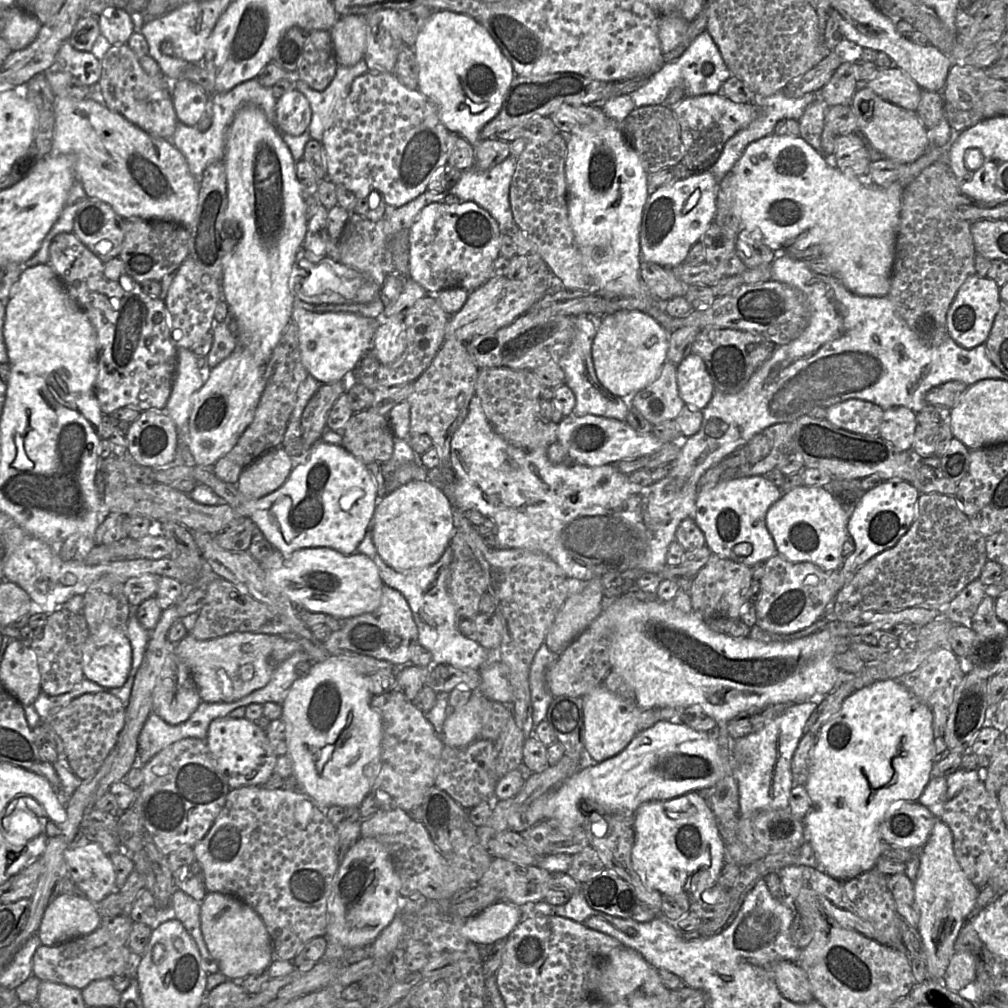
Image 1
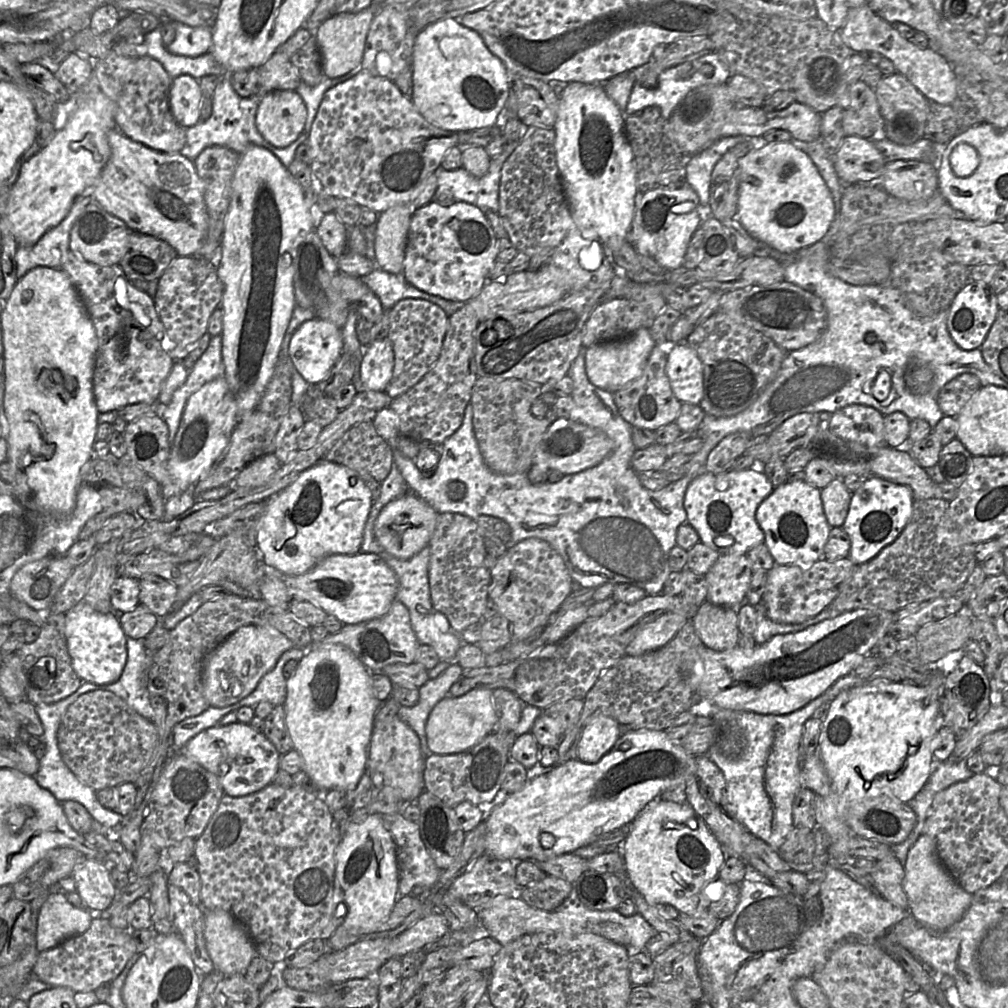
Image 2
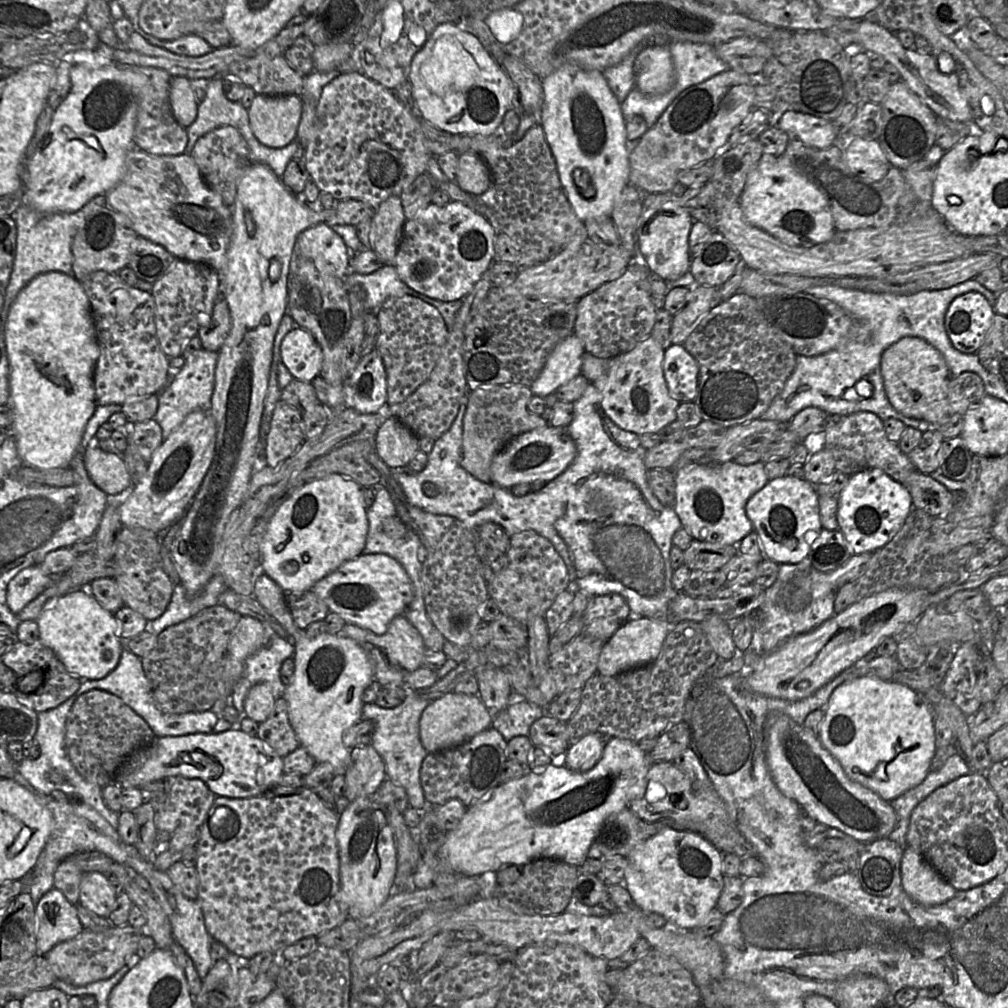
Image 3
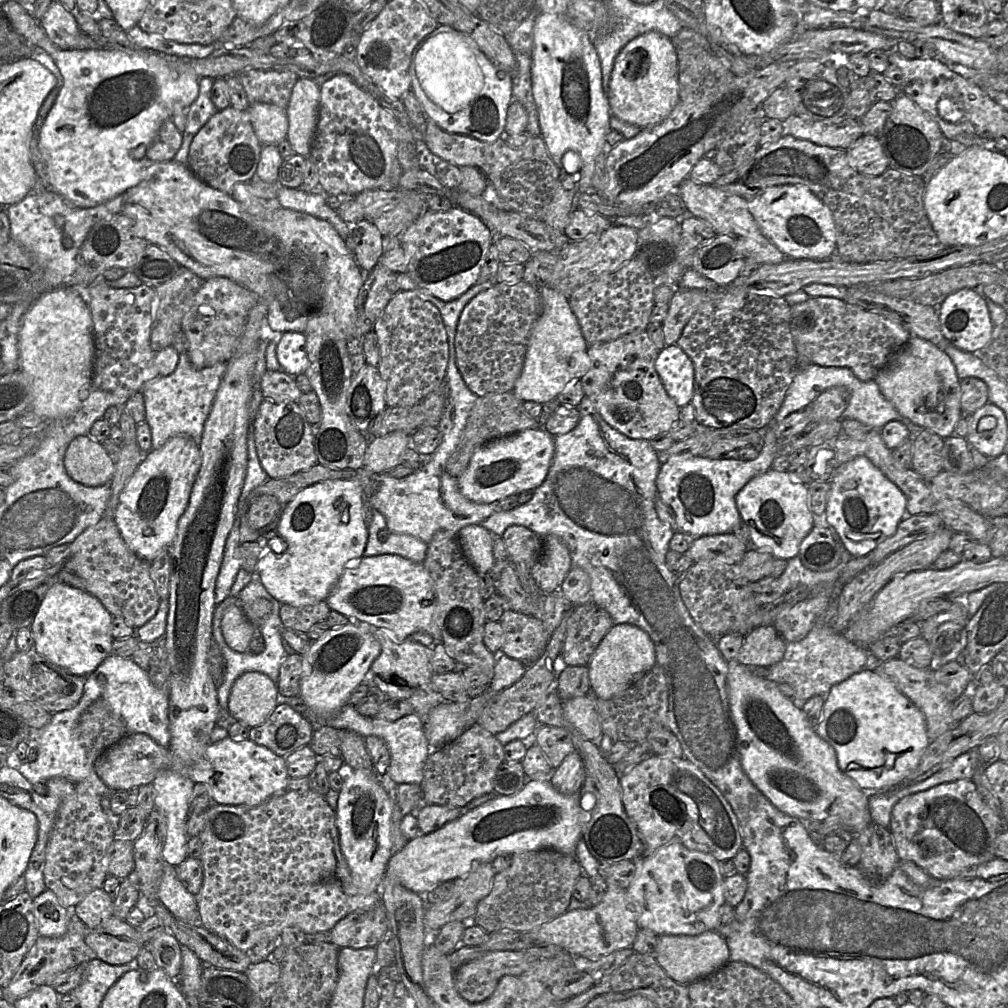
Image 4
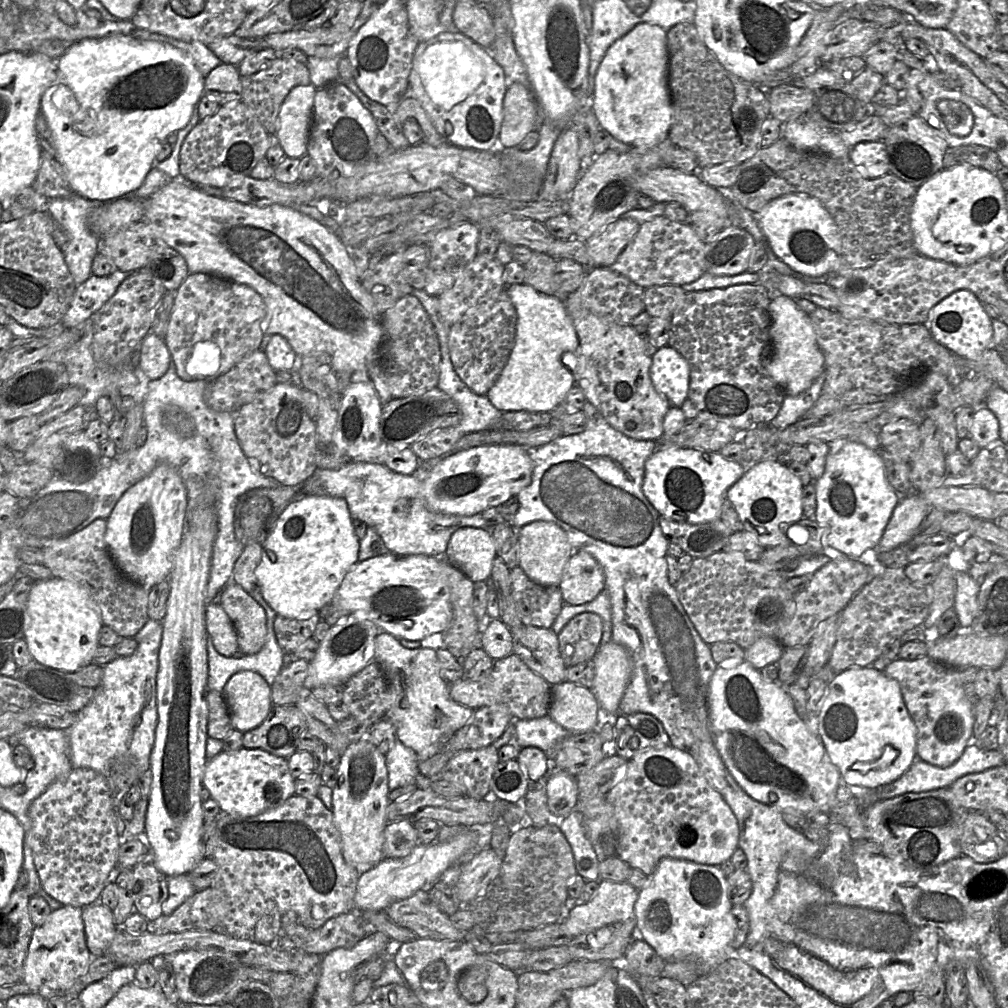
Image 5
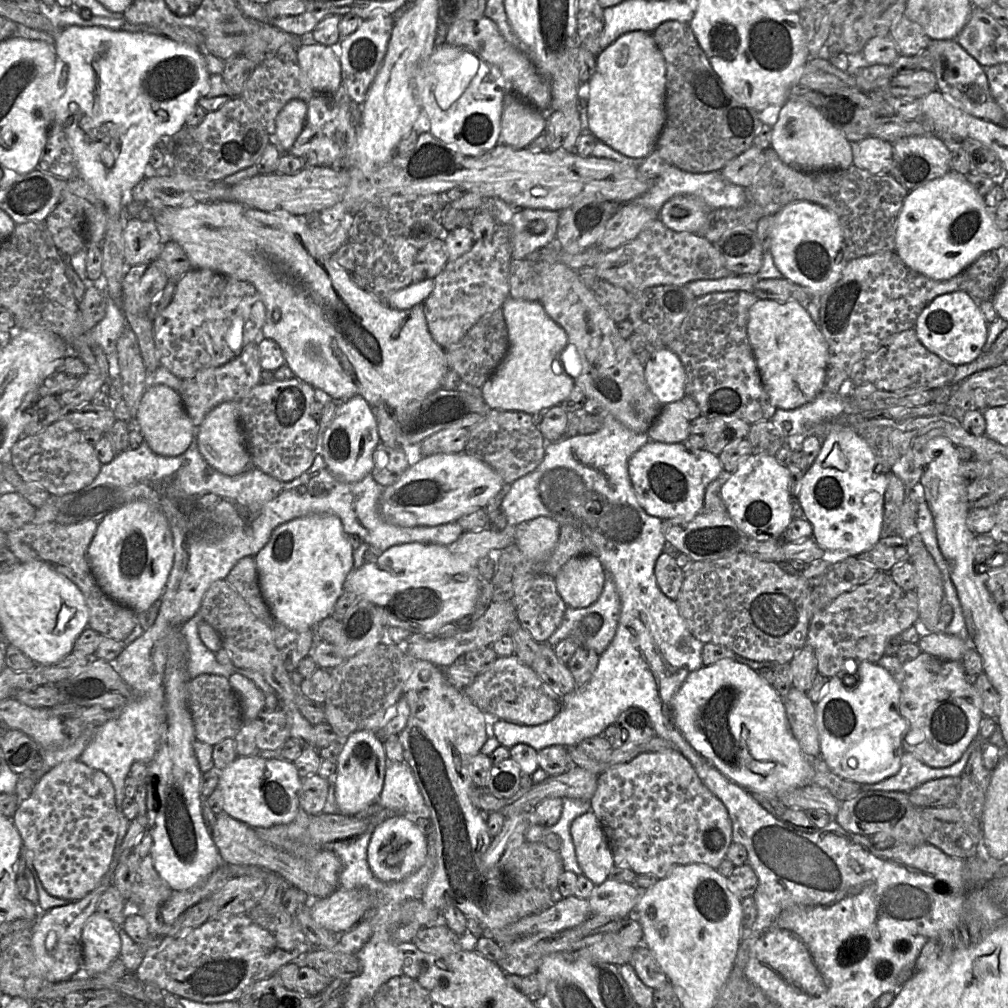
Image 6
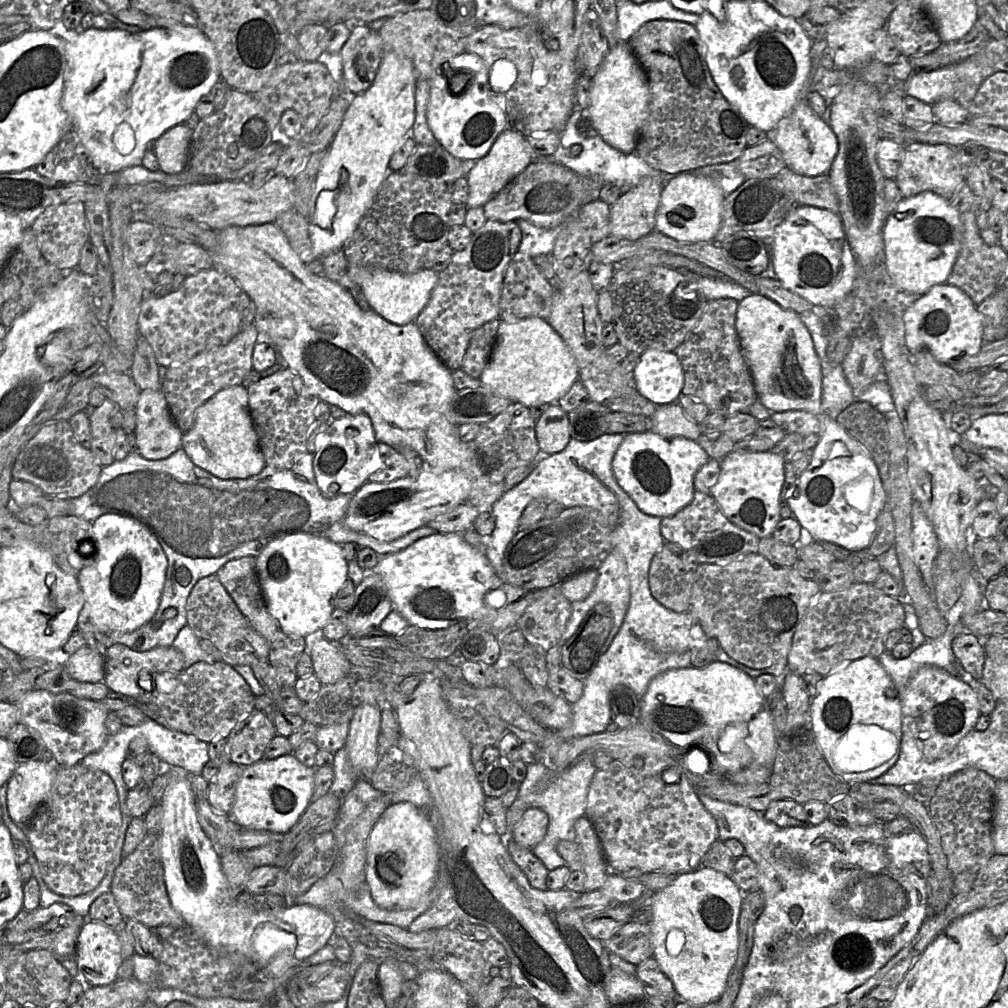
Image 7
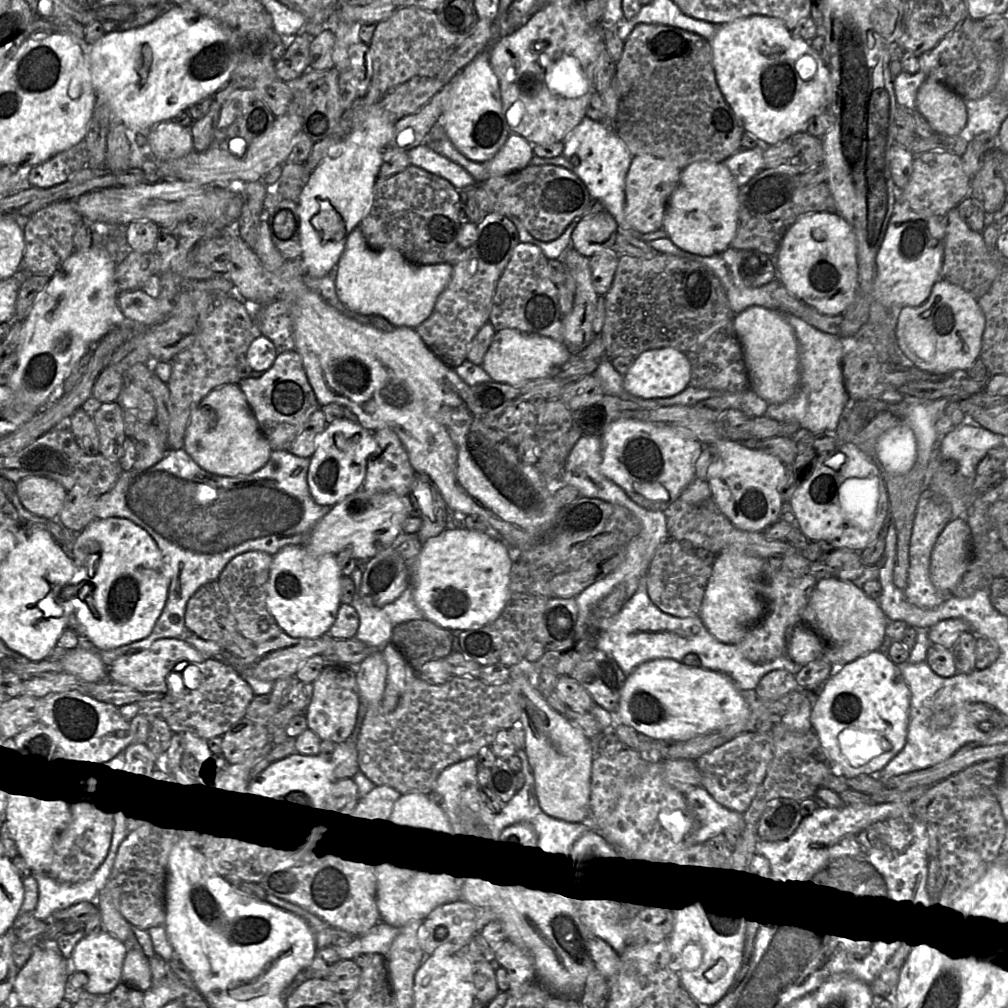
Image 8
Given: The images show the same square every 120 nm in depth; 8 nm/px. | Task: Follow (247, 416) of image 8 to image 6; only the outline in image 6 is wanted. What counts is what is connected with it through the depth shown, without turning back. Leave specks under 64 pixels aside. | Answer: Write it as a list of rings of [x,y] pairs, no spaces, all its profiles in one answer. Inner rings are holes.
[[[225,402],[218,405],[196,429],[198,448],[203,458],[211,467],[228,476],[239,475],[253,466],[238,416],[238,404]]]

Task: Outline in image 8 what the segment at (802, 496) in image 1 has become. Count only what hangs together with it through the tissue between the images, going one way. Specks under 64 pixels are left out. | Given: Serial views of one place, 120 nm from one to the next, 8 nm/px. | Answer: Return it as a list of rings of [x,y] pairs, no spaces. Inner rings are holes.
[[[719,439],[713,444],[702,443],[702,445],[709,446],[714,451],[714,461],[707,471],[711,498],[730,522],[748,532],[761,532],[777,522],[782,505],[781,490],[785,485],[785,464],[771,454],[758,449],[746,448],[730,440]]]

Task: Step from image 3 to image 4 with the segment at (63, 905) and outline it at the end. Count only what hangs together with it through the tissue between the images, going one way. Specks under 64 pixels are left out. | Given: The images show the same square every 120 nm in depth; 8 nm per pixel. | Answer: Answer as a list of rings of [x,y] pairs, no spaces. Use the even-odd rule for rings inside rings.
[[[46,889],[33,899],[33,914],[41,936],[58,938],[67,932],[73,910],[61,905],[55,893]]]

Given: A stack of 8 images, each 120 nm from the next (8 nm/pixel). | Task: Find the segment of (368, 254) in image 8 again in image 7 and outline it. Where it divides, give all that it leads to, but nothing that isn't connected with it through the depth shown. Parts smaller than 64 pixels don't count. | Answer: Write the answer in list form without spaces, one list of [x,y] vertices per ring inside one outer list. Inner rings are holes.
[[[349,263],[347,275],[360,286],[369,307],[385,320],[396,325],[405,325],[417,319],[429,302],[431,293],[438,282],[438,273],[432,269],[403,274],[388,270],[365,268]]]

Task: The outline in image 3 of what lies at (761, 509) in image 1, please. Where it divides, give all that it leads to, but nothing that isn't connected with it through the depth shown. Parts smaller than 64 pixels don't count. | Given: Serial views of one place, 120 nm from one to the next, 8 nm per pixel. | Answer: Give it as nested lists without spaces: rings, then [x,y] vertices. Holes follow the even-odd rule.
[[[728,461],[685,466],[675,472],[674,509],[682,527],[693,539],[720,545],[736,545],[738,549],[739,542],[754,530],[745,512],[746,503],[768,481],[762,461],[750,465]]]

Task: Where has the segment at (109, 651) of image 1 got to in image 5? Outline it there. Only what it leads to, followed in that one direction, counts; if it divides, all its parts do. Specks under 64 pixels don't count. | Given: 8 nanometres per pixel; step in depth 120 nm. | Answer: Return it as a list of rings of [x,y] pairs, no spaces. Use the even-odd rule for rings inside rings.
[[[53,577],[35,581],[29,593],[25,620],[24,639],[35,661],[52,669],[74,672],[92,663],[97,648],[100,646],[99,632],[103,622],[101,615],[89,592],[80,585]]]

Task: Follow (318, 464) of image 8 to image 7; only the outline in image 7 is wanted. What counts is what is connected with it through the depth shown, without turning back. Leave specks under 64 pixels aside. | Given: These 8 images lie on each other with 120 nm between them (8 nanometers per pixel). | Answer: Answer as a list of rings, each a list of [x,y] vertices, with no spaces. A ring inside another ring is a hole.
[[[365,413],[347,414],[339,419],[331,419],[328,427],[315,438],[313,471],[321,494],[327,498],[339,495],[352,495],[364,483],[369,475],[379,467],[378,441],[370,417]]]

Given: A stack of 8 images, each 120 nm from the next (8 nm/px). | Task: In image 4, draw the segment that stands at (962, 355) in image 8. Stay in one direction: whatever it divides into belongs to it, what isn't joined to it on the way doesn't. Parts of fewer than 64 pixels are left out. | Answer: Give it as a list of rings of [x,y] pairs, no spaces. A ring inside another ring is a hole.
[[[964,288],[947,296],[938,306],[940,331],[960,350],[967,352],[981,350],[991,338],[994,325],[984,298],[974,289]]]

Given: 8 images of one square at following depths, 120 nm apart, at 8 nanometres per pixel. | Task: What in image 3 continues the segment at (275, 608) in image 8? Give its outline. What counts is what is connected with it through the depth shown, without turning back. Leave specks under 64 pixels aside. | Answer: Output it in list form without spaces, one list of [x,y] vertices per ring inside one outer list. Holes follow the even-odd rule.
[[[330,474],[310,482],[294,491],[270,519],[267,532],[260,546],[265,574],[272,578],[286,593],[311,590],[316,582],[337,570],[346,561],[363,554],[369,522],[363,498],[363,488],[350,477]]]

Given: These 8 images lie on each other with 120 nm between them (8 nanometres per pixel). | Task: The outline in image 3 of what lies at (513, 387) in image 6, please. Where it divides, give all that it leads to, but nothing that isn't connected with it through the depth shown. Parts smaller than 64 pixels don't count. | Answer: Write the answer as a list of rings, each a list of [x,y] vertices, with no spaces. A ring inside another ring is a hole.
[[[575,334],[560,341],[550,352],[541,372],[531,384],[532,394],[545,397],[580,375],[584,352],[583,343]]]

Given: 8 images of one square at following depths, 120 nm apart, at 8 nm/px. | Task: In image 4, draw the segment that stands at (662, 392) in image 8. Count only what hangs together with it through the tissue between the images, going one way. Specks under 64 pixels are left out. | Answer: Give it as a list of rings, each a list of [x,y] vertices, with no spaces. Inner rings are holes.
[[[677,344],[662,348],[655,369],[667,394],[679,408],[691,402],[694,392],[694,366],[690,357]]]

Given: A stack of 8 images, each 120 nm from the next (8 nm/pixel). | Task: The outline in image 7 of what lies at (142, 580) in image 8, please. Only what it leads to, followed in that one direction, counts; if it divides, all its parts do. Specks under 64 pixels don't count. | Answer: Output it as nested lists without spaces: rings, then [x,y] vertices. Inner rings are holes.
[[[102,515],[92,522],[92,532],[94,543],[90,545],[90,558],[84,557],[83,567],[77,575],[85,597],[78,622],[91,622],[105,634],[134,631],[149,622],[159,607],[168,568],[167,556],[149,528],[130,516]]]

